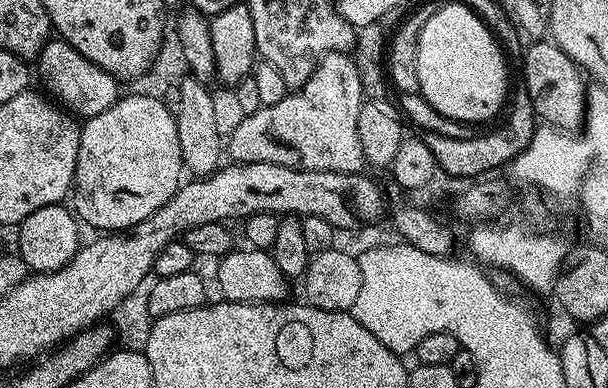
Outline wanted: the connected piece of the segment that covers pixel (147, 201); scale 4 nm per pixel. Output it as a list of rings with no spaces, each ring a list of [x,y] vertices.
[[[124,95],[101,114],[82,121],[73,185],[73,211],[89,227],[103,228],[99,230],[114,234],[149,219],[156,210],[165,206],[165,202],[175,196],[184,176],[185,165],[181,142],[177,138],[175,113],[168,110],[160,97],[158,100],[155,96]]]

